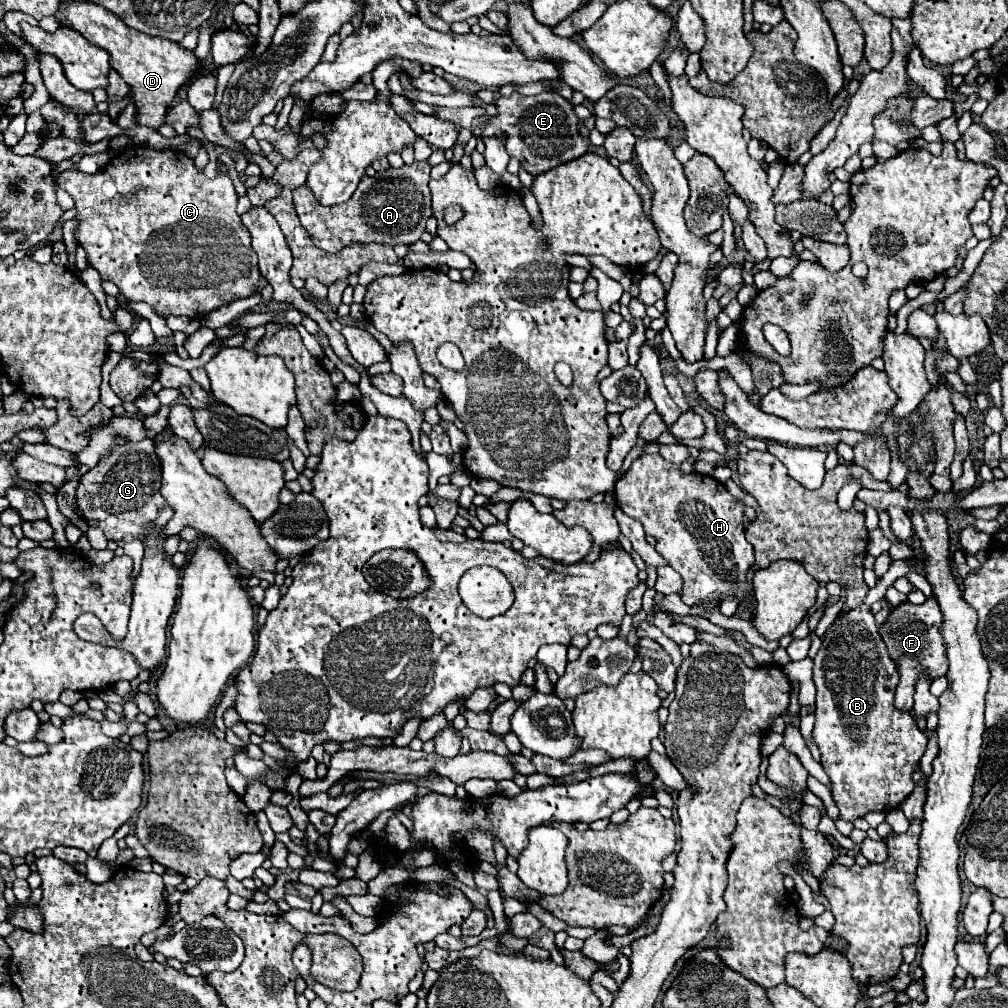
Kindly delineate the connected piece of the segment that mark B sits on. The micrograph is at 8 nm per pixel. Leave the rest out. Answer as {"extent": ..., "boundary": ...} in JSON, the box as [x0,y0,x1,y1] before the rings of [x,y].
{"extent":[812,604,928,822],"boundary":[[[866,604],[854,608],[854,612],[840,614],[824,634],[822,648],[814,658],[814,682],[818,694],[812,734],[822,754],[820,764],[832,782],[832,798],[840,810],[840,818],[854,822],[868,812],[888,812],[898,808],[912,792],[912,772],[926,750],[928,738],[918,730],[910,712],[900,712],[894,706],[900,676]]]}

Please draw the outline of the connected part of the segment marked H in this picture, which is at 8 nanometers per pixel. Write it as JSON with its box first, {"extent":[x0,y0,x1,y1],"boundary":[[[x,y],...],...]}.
{"extent":[614,454,756,618],"boundary":[[[644,454],[616,482],[614,498],[624,514],[642,522],[644,532],[656,540],[658,554],[664,556],[668,564],[684,578],[684,604],[694,606],[700,602],[722,602],[726,598],[736,598],[742,604],[750,600],[754,618],[756,602],[746,580],[748,570],[754,566],[754,548],[744,538],[744,504],[736,502],[736,498],[730,496],[724,484],[720,484],[712,476],[702,476],[698,472],[684,474],[680,466],[664,460],[660,454]]]}

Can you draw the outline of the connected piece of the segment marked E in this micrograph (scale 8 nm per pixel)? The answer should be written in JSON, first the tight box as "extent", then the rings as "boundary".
{"extent":[482,92,588,176],"boundary":[[[542,92],[538,96],[520,96],[512,94],[508,98],[498,98],[498,116],[482,128],[484,136],[496,136],[500,130],[506,134],[506,150],[510,156],[516,156],[524,170],[532,176],[538,176],[558,164],[580,158],[588,152],[588,144],[578,134],[578,118],[572,110],[572,104],[558,96],[556,92]]]}

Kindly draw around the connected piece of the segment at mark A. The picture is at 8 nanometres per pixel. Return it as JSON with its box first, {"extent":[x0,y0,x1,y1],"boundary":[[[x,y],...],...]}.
{"extent":[292,160,432,254],"boundary":[[[422,160],[422,162],[414,162],[414,164],[404,164],[402,168],[388,168],[388,170],[382,170],[382,172],[376,172],[374,174],[374,180],[360,180],[356,192],[352,194],[352,198],[340,206],[322,206],[314,192],[302,184],[298,186],[292,194],[294,194],[294,208],[298,212],[298,218],[302,222],[302,226],[308,230],[312,242],[322,248],[324,252],[328,254],[334,254],[354,242],[362,242],[362,244],[368,244],[368,242],[380,242],[380,244],[390,244],[390,246],[396,246],[396,244],[414,244],[420,240],[422,232],[426,230],[426,222],[428,218],[432,216],[432,208],[430,208],[430,188],[428,188],[428,182],[430,182],[430,164],[428,160]]]}

